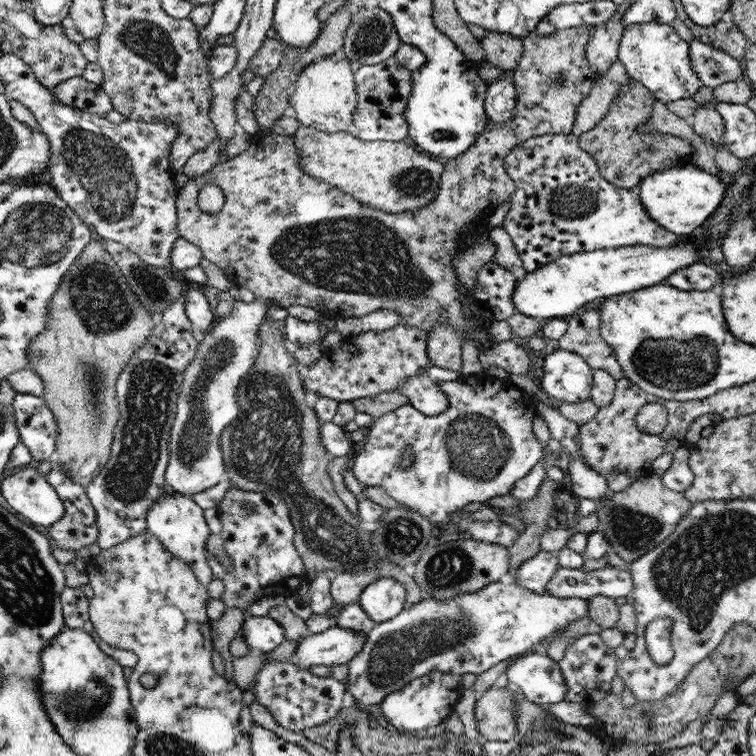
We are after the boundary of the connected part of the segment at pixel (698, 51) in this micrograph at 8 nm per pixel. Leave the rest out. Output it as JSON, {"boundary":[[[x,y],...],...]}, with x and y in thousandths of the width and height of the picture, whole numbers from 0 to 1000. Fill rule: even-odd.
{"boundary":[[[919,52],[911,58],[915,94],[931,114],[946,118],[959,108],[984,103],[981,81]]]}

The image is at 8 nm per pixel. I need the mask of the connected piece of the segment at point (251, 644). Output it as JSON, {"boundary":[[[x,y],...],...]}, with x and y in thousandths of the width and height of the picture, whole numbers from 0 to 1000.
{"boundary":[[[356,813],[328,817],[315,837],[323,840],[328,857],[336,866],[357,862],[378,848],[376,832]]]}

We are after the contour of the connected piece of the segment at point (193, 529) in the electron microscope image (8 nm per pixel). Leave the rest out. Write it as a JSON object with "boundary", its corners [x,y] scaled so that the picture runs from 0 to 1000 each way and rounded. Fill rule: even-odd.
{"boundary":[[[233,651],[230,656],[217,652],[217,656],[196,677],[194,694],[194,702],[206,709],[221,730],[228,731],[228,735],[233,735],[235,741],[246,743],[263,769],[274,775],[280,767],[280,750],[275,749],[275,738],[272,738],[272,714],[278,710],[278,698],[272,696],[267,672],[254,657]]]}

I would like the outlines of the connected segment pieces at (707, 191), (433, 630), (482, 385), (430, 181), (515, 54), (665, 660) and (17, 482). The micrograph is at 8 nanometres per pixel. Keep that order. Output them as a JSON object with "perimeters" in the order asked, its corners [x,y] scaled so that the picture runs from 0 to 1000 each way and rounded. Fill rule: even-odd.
{"perimeters":[[[[915,214],[899,218],[898,221],[864,228],[860,233],[851,235],[849,241],[841,247],[844,261],[847,261],[849,271],[854,274],[857,284],[865,292],[873,295],[881,304],[902,313],[911,312],[923,299],[929,299],[942,286],[942,282],[947,280],[947,275],[952,272],[958,259],[967,255],[970,250],[971,246],[964,239],[959,239],[951,230],[934,228]]],[[[665,766],[648,770],[632,783],[608,786],[603,792],[582,795],[571,792],[558,794],[550,800],[538,802],[529,813],[517,820],[497,824],[489,833],[479,860],[459,876],[460,896],[456,910],[479,934],[492,934],[505,929],[513,917],[524,915],[540,901],[550,896],[569,892],[574,886],[597,893],[638,892],[659,876],[683,865],[698,861],[704,854],[717,851],[725,841],[733,840],[735,833],[754,829],[762,820],[776,816],[778,799],[775,792],[738,792],[728,786],[706,786],[704,780],[690,774]]],[[[642,493],[627,495],[627,496],[610,496],[603,503],[595,505],[579,505],[579,512],[587,517],[593,530],[595,530],[595,537],[574,550],[566,550],[563,546],[556,545],[556,541],[548,540],[542,533],[529,537],[520,544],[516,544],[503,553],[492,557],[492,561],[487,563],[487,585],[480,589],[480,593],[467,601],[466,606],[466,628],[484,644],[505,644],[512,652],[513,657],[517,657],[521,663],[530,665],[536,672],[552,675],[558,684],[562,684],[573,693],[595,690],[597,680],[604,675],[612,673],[615,669],[624,664],[642,665],[648,660],[656,659],[656,656],[664,656],[676,653],[679,646],[685,635],[697,630],[704,619],[716,611],[716,606],[720,597],[720,590],[717,585],[709,579],[704,562],[706,561],[706,550],[710,548],[710,540],[704,524],[696,520],[688,511],[681,505],[665,501],[659,503],[648,500],[642,496]],[[540,593],[548,597],[548,612],[544,619],[537,622],[528,619],[529,604],[532,604],[533,594]]],[[[397,167],[386,180],[397,218],[407,233],[444,245],[474,266],[515,282],[545,282],[569,269],[582,249],[586,213],[550,200],[534,187],[485,188],[468,181],[463,173],[425,175]]],[[[646,41],[636,54],[642,79],[664,94],[683,94],[692,74],[692,53]]],[[[868,817],[857,825],[852,837],[860,869],[870,880],[884,878],[890,872],[886,828],[889,828],[889,820]]],[[[41,615],[3,638],[3,656],[37,690],[57,701],[82,687],[86,671],[71,646]]]]}

